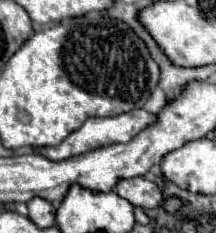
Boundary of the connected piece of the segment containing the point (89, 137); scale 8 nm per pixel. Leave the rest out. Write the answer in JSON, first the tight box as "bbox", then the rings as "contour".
{"bbox":[34,110,156,162],"contour":[[[132,110],[132,112],[120,114],[120,116],[112,116],[112,118],[88,118],[76,132],[70,132],[70,136],[68,136],[62,144],[58,144],[58,146],[34,148],[34,152],[46,156],[46,158],[52,160],[52,162],[60,162],[60,160],[66,160],[66,158],[72,158],[72,156],[78,156],[78,154],[96,150],[96,148],[100,148],[100,146],[110,146],[110,144],[116,144],[116,142],[128,142],[128,140],[132,140],[142,128],[150,126],[154,120],[156,120],[156,116],[150,114],[150,112],[144,112],[144,110]]]}

